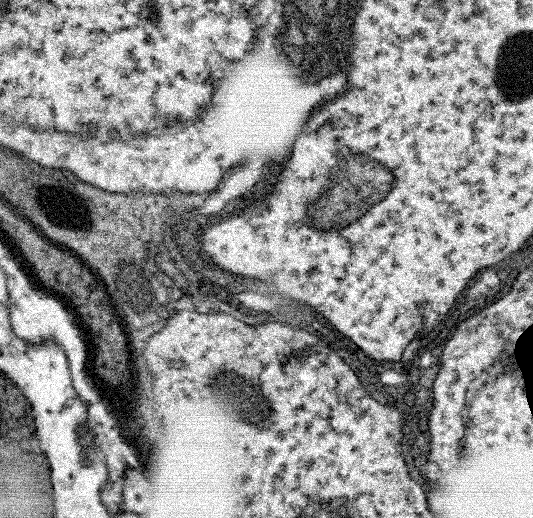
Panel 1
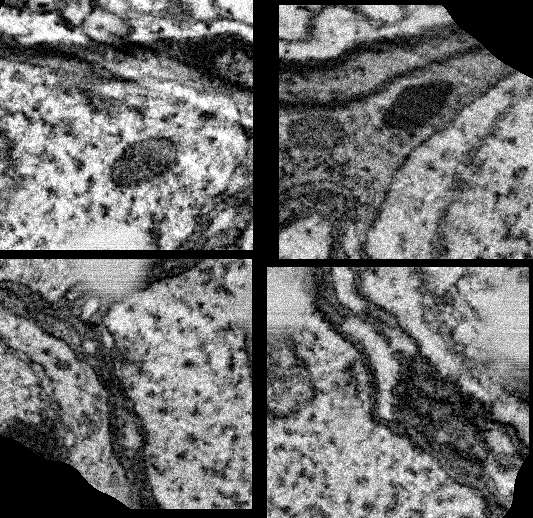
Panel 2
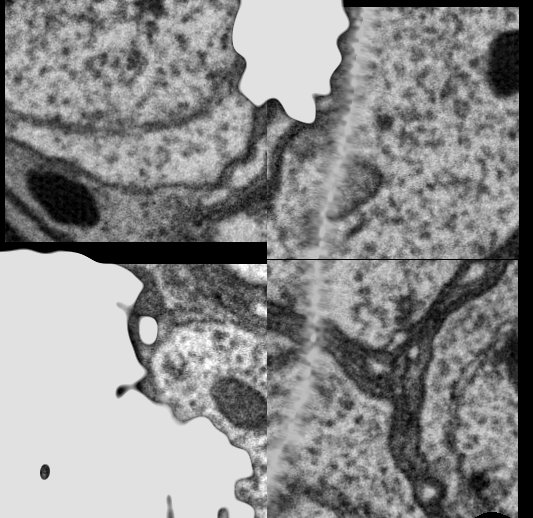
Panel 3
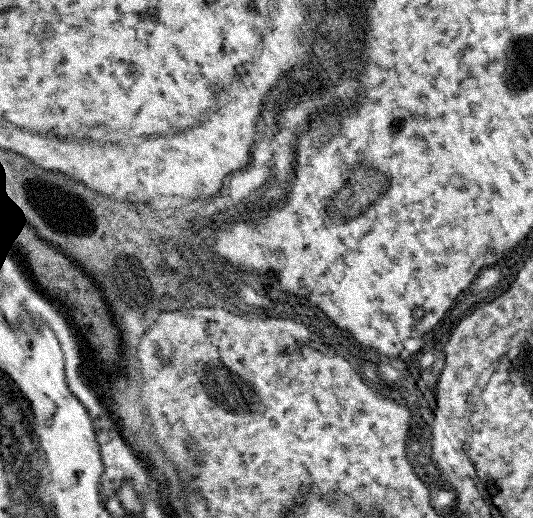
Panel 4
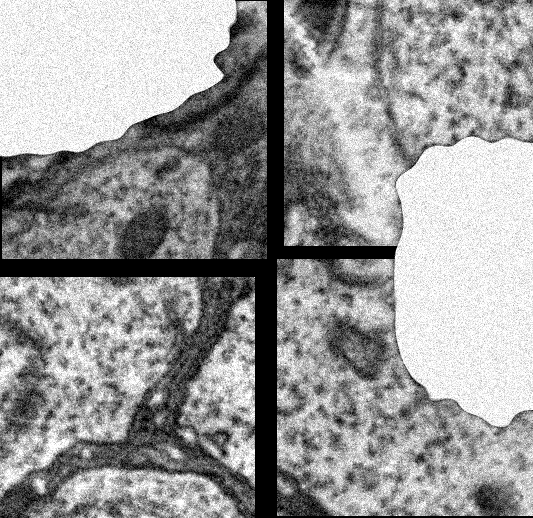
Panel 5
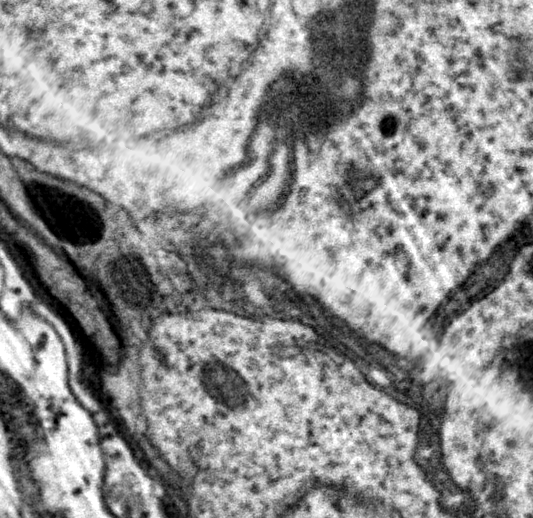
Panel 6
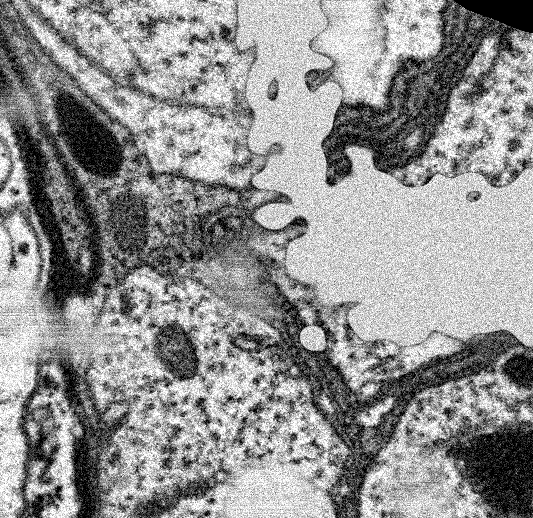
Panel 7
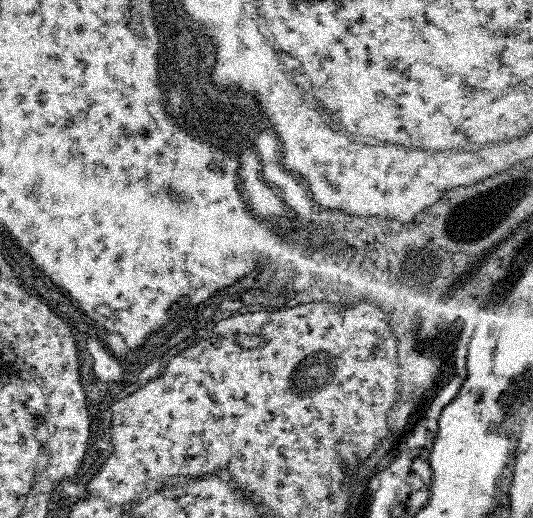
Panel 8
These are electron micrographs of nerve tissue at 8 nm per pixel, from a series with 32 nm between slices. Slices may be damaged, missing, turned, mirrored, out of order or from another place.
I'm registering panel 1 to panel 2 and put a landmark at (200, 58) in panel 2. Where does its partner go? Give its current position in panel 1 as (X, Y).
(120, 393)

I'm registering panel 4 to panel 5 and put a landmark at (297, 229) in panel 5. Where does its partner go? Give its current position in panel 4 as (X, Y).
(244, 248)

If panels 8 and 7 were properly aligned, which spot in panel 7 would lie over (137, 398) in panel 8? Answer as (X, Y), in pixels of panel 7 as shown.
(330, 434)

